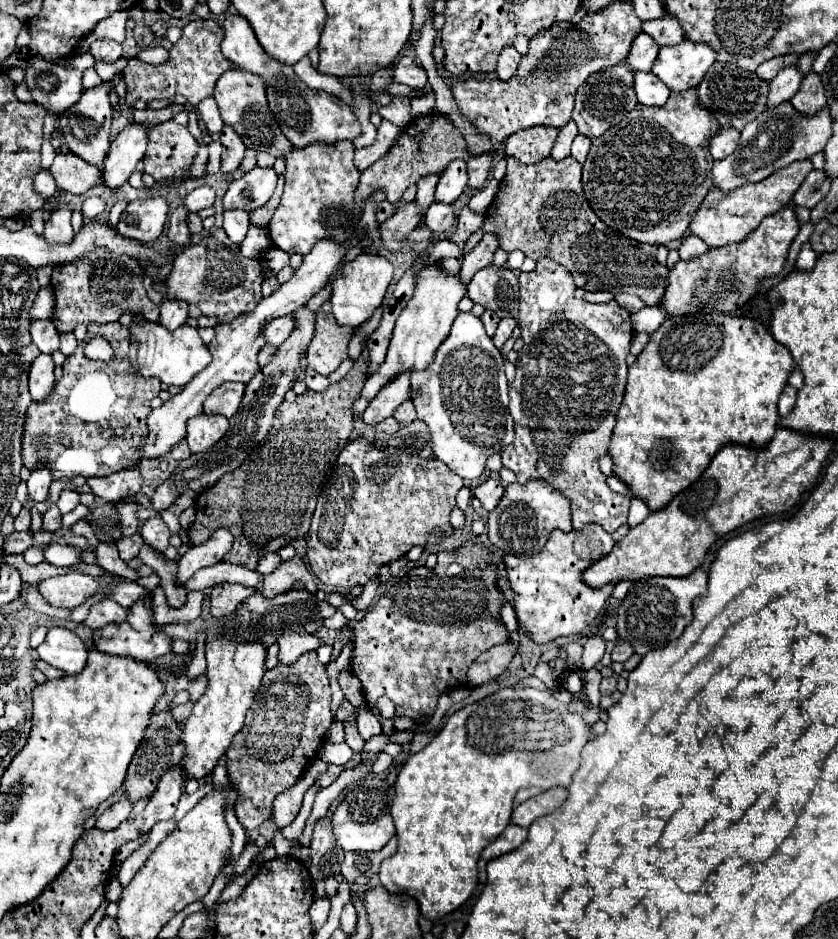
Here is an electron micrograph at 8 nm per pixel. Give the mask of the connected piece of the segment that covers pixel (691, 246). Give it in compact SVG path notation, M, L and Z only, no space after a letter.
M686 235L678 247L678 253L680 253L680 259L682 261L690 261L694 257L700 257L702 253L706 253L710 247L696 235Z

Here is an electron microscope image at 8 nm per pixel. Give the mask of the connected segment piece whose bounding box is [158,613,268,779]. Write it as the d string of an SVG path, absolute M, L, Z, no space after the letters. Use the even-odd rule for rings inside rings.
M236 613L222 617L222 619L194 619L188 623L168 623L168 625L158 625L158 629L162 633L166 633L172 639L186 639L190 643L196 643L196 637L200 631L206 633L206 661L208 661L208 689L206 693L200 697L198 703L194 703L192 715L188 717L188 721L184 723L184 731L180 735L180 741L186 745L184 749L184 769L188 773L188 777L206 777L208 773L212 773L212 769L216 767L218 759L226 753L232 737L242 729L244 725L244 717L246 711L252 707L254 697L260 689L260 681L266 673L266 645L262 641L234 641L236 639L236 627L238 627L238 617Z

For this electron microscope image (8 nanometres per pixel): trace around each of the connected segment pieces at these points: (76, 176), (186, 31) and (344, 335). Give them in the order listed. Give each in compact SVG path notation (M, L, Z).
M58 153L50 167L50 173L56 177L58 189L74 195L82 195L102 183L102 171L88 165L74 153Z
M192 19L182 29L182 37L172 45L170 63L153 66L136 57L129 59L122 72L127 93L130 94L126 95L127 104L134 107L137 99L152 101L152 99L170 99L174 95L184 95L188 103L196 107L204 97L212 95L218 77L232 67L232 61L228 61L220 51L222 37L224 31L214 19Z
M326 301L316 313L316 329L310 341L306 359L308 367L322 375L330 375L348 357L348 341L354 329L338 325L332 317L330 303Z

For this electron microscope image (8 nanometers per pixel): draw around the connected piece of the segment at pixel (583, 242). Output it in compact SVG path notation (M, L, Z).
M506 157L506 161L508 161L508 173L500 181L500 189L488 207L486 221L468 239L462 257L469 253L486 233L496 233L500 235L500 247L504 251L510 253L514 249L520 249L526 257L534 261L538 261L540 257L550 257L556 263L564 265L572 273L574 283L578 287L584 287L586 291L610 291L614 295L630 293L630 295L638 295L650 307L662 305L666 293L668 269L656 261L656 245L636 243L626 235L612 233L612 229L596 217L582 191L582 181L580 181L582 165L574 157L566 157L564 161L544 157L538 163L530 163L530 165L516 161L516 157Z

